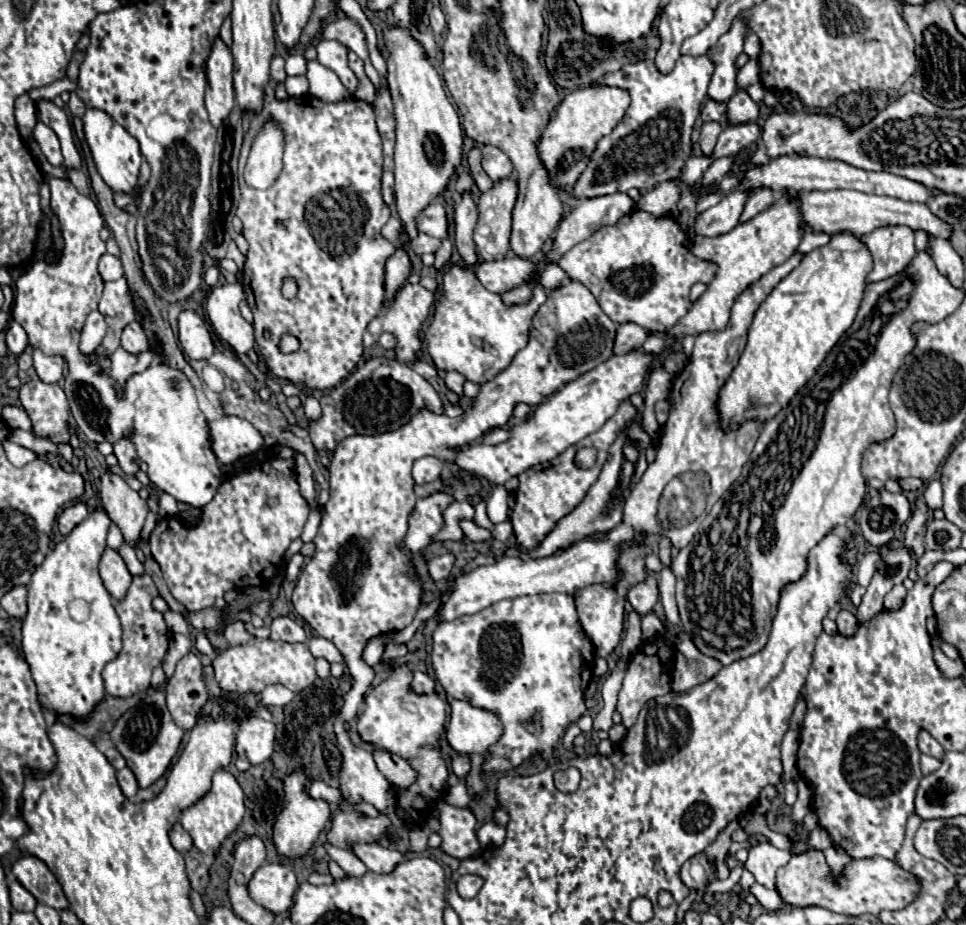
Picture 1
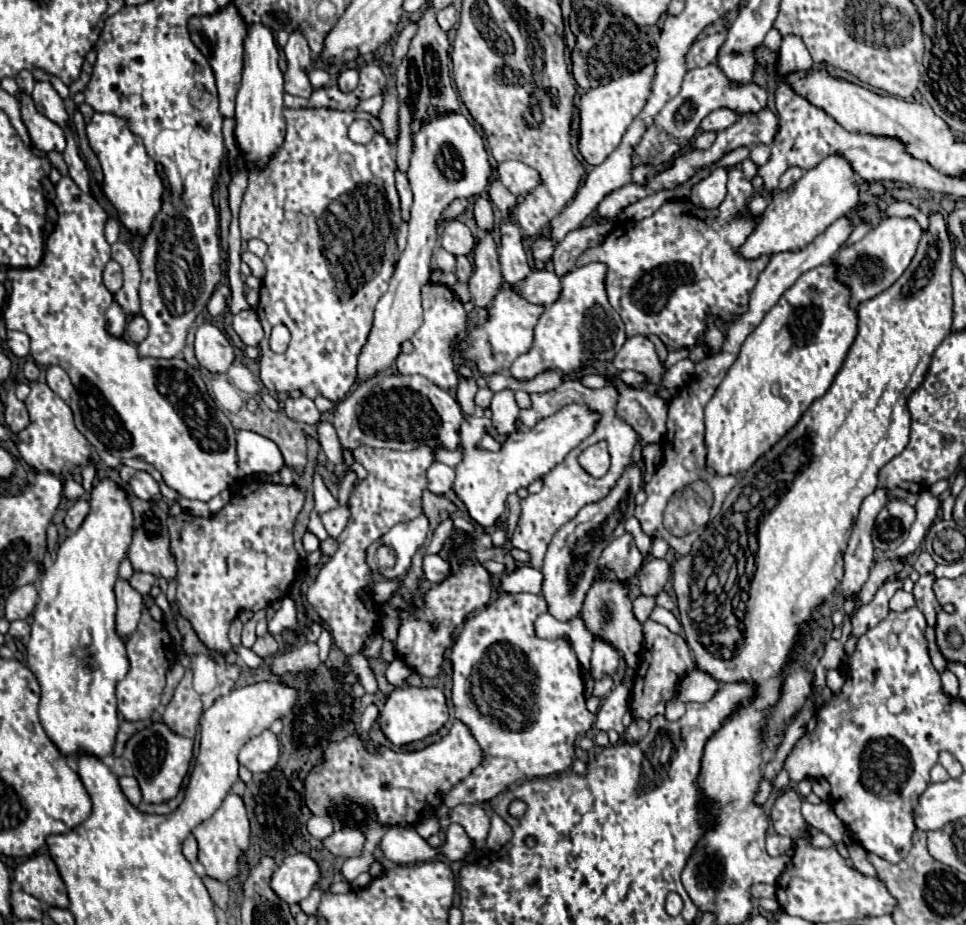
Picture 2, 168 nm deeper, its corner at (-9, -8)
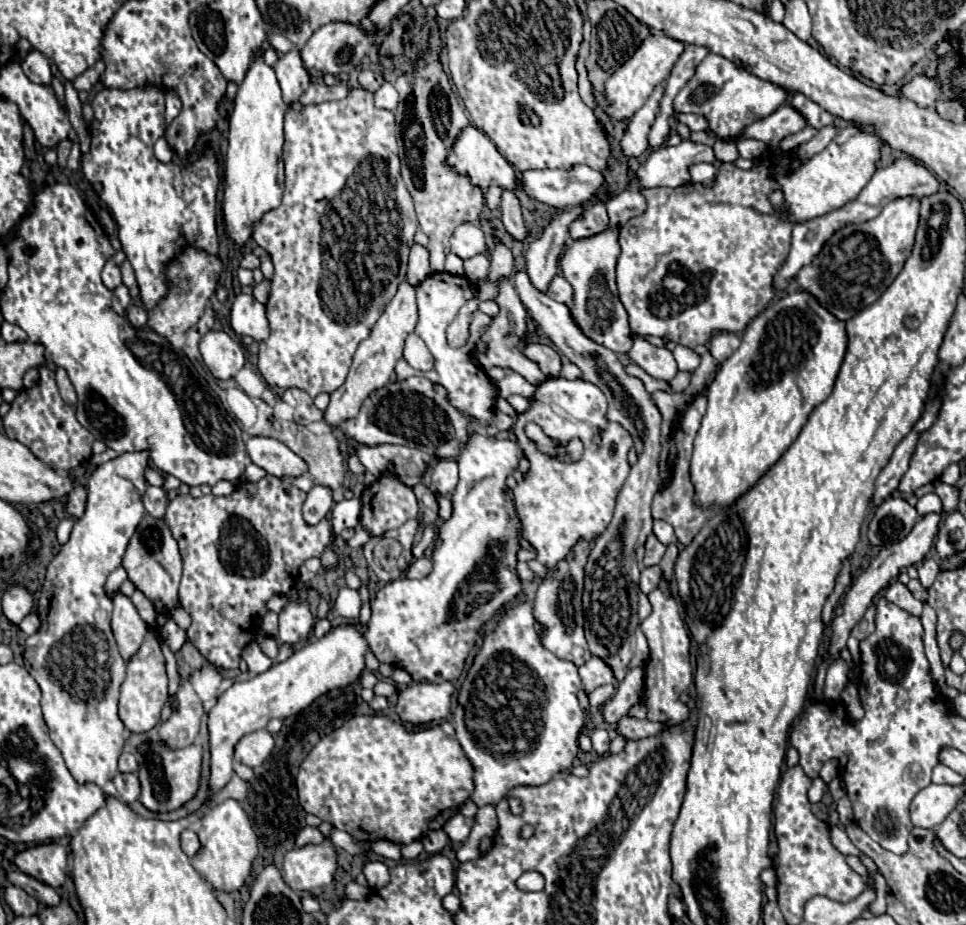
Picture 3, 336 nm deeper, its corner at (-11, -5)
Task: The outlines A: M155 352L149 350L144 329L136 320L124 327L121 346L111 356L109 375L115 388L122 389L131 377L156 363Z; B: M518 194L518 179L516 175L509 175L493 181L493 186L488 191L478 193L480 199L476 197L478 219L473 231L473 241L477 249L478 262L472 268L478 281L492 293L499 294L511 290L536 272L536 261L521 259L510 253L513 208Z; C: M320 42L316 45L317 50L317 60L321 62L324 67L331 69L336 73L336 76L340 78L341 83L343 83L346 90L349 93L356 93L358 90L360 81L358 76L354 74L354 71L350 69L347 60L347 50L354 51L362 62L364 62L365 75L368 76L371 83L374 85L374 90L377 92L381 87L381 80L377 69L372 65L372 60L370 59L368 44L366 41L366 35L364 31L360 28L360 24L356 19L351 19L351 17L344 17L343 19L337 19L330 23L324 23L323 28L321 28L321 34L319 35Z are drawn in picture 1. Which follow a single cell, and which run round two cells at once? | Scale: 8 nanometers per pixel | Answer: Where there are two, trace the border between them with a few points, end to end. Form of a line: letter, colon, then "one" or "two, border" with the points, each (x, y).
A: two, border (121, 345), (127, 352), (132, 354), (139, 354), (148, 350)
B: two, border (509, 253), (502, 258), (478, 260)
C: two, border (320, 40), (337, 39), (347, 49)

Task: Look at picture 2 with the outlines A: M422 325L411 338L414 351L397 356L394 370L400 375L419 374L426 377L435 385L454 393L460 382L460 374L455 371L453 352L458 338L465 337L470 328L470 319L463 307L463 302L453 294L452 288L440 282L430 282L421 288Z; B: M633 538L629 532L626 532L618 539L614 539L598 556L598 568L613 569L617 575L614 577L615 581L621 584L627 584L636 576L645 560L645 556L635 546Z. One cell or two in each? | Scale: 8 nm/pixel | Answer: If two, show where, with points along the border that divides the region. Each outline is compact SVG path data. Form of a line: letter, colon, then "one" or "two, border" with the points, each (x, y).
A: one
B: one

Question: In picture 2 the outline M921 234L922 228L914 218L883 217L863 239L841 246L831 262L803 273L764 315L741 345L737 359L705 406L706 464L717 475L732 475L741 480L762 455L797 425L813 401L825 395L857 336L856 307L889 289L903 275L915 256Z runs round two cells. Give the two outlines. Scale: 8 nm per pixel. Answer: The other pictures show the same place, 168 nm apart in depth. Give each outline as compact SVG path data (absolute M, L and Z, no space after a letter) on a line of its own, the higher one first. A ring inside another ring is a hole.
M883 217L878 225L871 226L863 239L839 248L831 262L836 268L837 282L845 284L851 292L849 307L856 310L864 301L869 301L889 289L903 275L915 256L921 234L922 228L914 218Z
M833 262L825 263L825 265L803 273L803 275L797 279L797 282L781 295L777 304L764 315L761 323L757 324L757 327L751 331L751 334L748 335L745 342L741 345L737 359L735 359L733 365L729 367L725 378L723 378L721 384L717 386L717 390L715 390L713 397L711 397L704 410L706 464L708 464L710 468L713 468L713 471L715 471L717 475L732 475L736 476L737 480L741 480L747 470L751 468L762 455L765 455L766 452L771 450L778 440L782 439L788 431L797 425L797 422L799 422L801 416L805 414L805 411L809 409L810 405L813 404L813 401L821 398L825 395L826 391L829 390L831 383L833 383L838 371L841 370L841 366L843 366L846 355L852 343L854 343L855 336L857 336L857 313L856 310L849 307L850 298L851 292L849 288L845 287L845 284L837 282L836 268Z

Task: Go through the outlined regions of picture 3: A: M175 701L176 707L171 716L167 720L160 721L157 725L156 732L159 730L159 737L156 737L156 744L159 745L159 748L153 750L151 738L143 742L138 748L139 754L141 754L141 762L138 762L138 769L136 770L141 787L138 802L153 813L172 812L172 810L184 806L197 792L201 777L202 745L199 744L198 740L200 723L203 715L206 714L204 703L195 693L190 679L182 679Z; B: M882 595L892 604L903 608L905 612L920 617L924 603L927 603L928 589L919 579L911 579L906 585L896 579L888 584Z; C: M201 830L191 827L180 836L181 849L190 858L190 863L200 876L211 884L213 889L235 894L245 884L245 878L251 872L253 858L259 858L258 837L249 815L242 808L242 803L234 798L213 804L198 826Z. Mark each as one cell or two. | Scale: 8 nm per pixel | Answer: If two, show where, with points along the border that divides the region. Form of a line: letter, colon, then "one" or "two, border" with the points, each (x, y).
A: two, border (157, 741), (161, 740), (171, 747), (182, 747), (197, 742)
B: two, border (906, 584), (910, 593), (924, 602)
C: two, border (197, 830), (199, 847), (191, 859)

